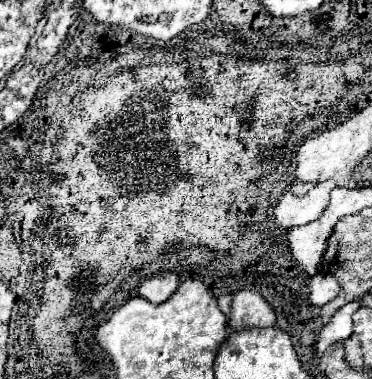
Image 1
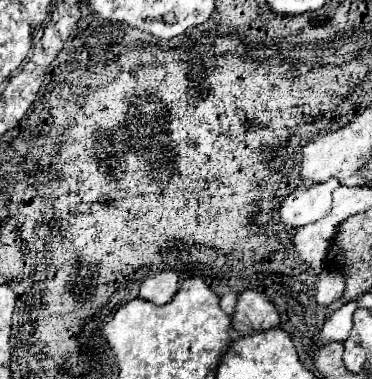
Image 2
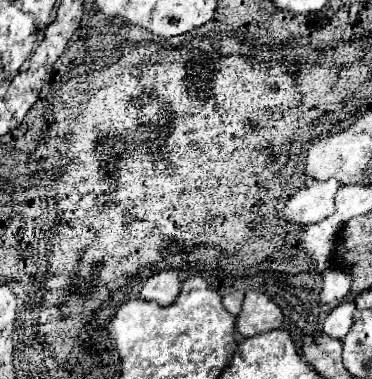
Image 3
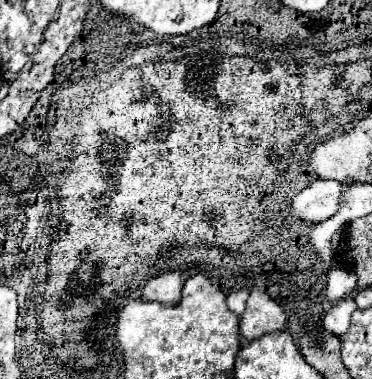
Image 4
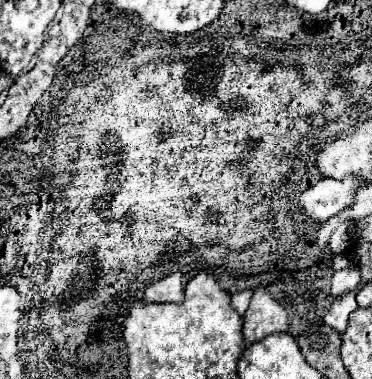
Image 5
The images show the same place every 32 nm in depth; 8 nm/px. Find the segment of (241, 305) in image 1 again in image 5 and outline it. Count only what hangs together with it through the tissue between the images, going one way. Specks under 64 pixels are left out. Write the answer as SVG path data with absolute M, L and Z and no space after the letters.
M256 290L250 298L250 306L244 314L244 324L242 324L242 334L246 344L262 340L268 334L286 330L288 330L286 310L268 292Z

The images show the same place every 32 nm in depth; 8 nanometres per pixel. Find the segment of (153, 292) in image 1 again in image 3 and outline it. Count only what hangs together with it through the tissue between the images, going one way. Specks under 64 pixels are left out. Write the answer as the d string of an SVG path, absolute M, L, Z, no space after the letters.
M158 272L144 282L140 298L166 306L166 304L172 304L172 300L178 296L178 292L180 292L178 272Z

